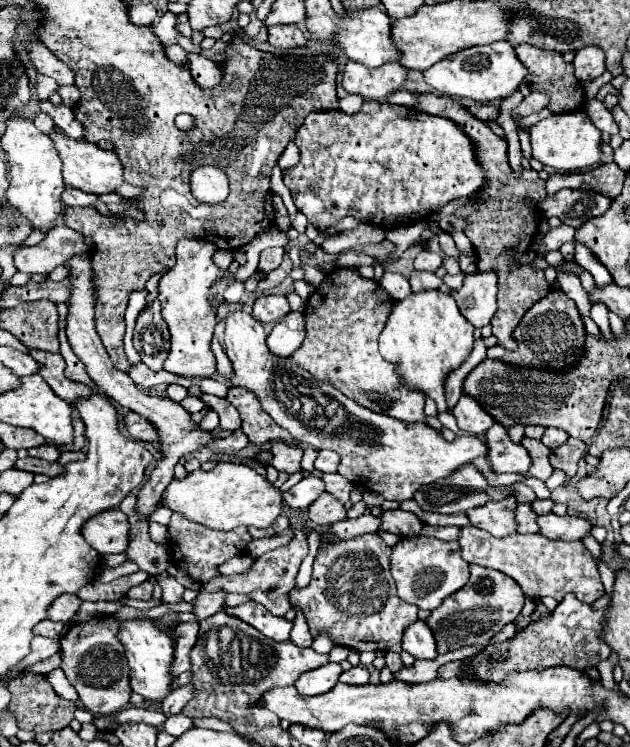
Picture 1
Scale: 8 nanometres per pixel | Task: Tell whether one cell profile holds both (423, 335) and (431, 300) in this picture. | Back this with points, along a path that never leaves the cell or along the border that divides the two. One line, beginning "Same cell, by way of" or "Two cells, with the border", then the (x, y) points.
Same cell, by way of (427, 316)

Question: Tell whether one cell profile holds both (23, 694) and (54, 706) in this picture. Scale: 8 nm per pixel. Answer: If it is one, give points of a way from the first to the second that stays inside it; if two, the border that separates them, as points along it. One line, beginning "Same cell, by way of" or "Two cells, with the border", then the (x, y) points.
Same cell, by way of (39, 699)

